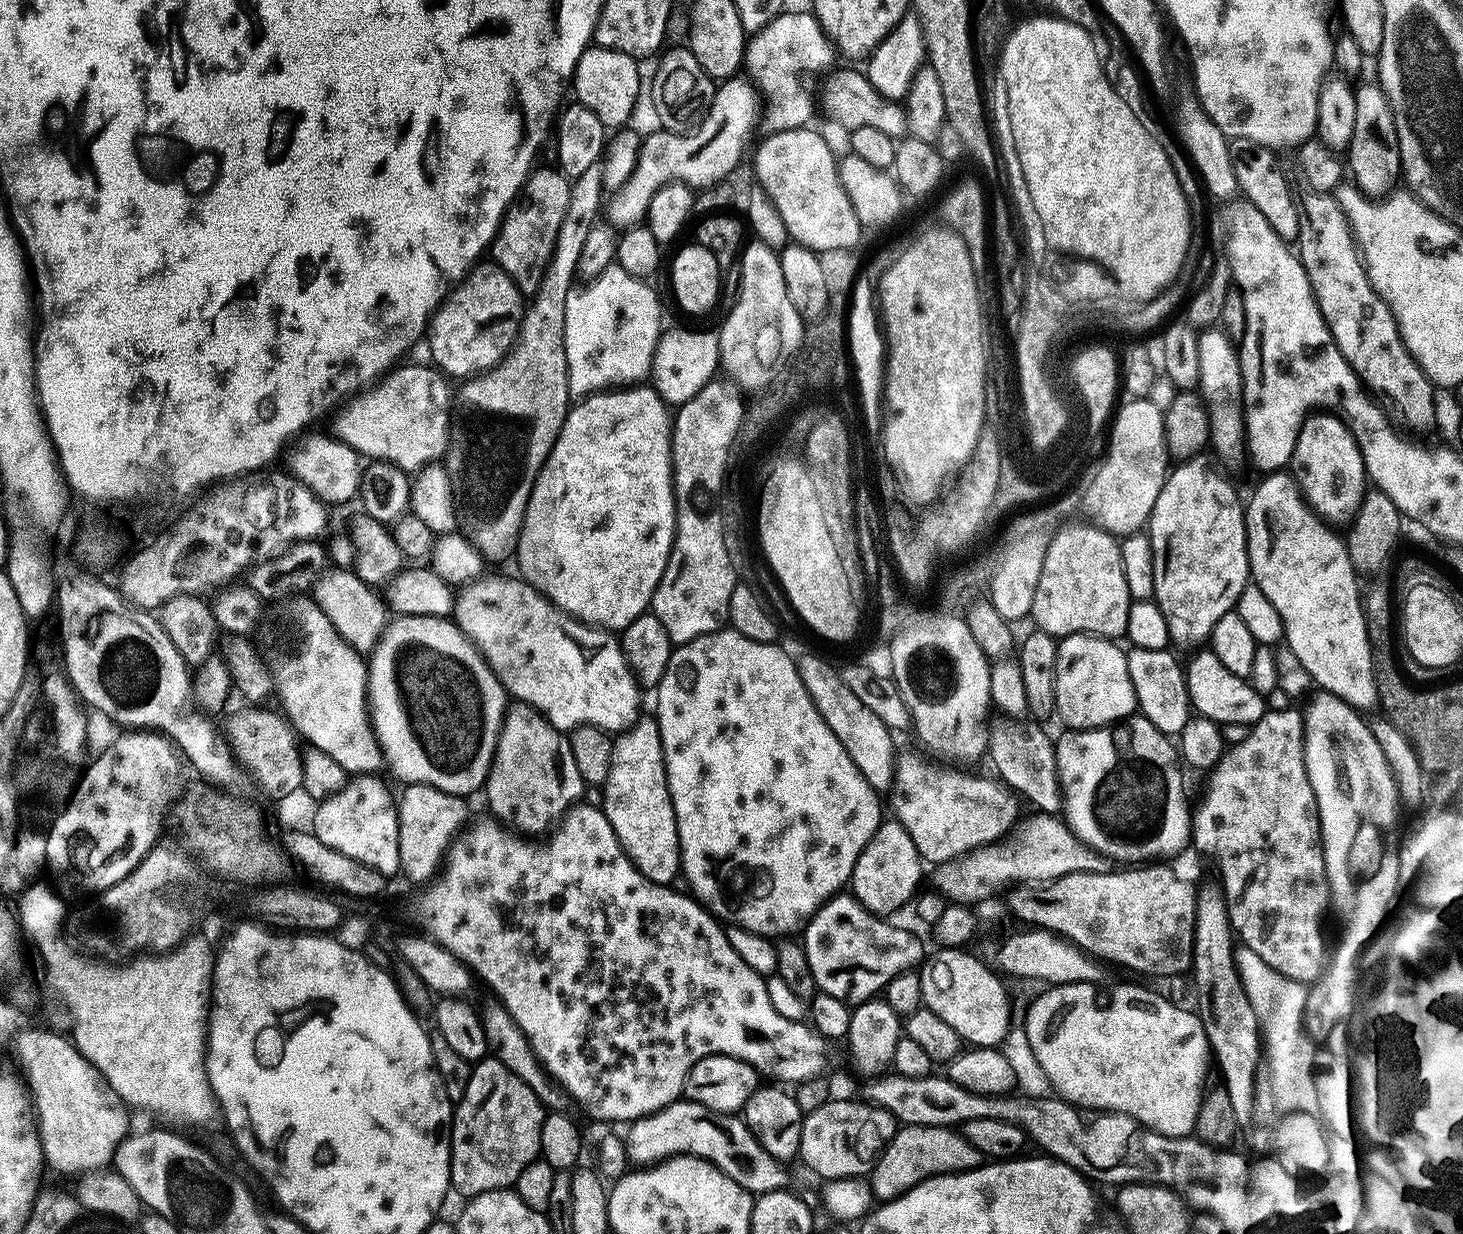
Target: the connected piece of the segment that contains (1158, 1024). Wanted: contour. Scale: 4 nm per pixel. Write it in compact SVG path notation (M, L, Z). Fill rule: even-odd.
M1058 984L1043 989L1045 992L1028 1008L1028 1017L1024 1020L1024 1036L1028 1039L1028 1048L1036 1059L1038 1067L1044 1071L1046 1079L1052 1083L1051 1091L1059 1099L1075 1104L1076 1107L1085 1110L1099 1110L1101 1112L1121 1112L1154 1130L1163 1136L1190 1136L1193 1135L1196 1119L1198 1118L1198 1106L1200 1098L1206 1090L1204 1084L1204 1071L1210 1068L1210 1049L1208 1047L1208 1035L1204 1032L1204 1024L1200 1021L1195 1011L1187 1012L1176 1004L1171 1004L1164 996L1143 988L1140 984L1120 984L1109 992L1096 992L1091 984Z

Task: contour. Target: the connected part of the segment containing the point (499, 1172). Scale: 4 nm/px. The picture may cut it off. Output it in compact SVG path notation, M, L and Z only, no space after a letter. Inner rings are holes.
M485 1058L475 1065L470 1074L470 1082L466 1086L466 1094L455 1105L452 1118L452 1175L451 1187L456 1188L464 1195L464 1198L481 1196L487 1192L508 1190L515 1185L518 1174L526 1170L530 1161L540 1156L540 1135L542 1134L542 1122L546 1115L546 1109L540 1100L506 1066L501 1060Z

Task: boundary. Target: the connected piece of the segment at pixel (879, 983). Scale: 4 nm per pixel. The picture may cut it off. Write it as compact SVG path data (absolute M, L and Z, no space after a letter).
M842 895L829 896L816 909L803 929L802 945L817 989L855 1006L883 993L898 972L919 965L926 951L914 933L867 912L855 896Z

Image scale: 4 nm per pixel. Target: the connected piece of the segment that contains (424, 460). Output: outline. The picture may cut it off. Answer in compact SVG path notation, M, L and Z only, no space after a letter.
M407 364L387 373L373 392L358 397L337 418L335 435L361 457L388 461L408 474L415 474L437 463L447 453L450 447L448 411L452 400L454 404L454 396L448 393L449 381L435 367Z

